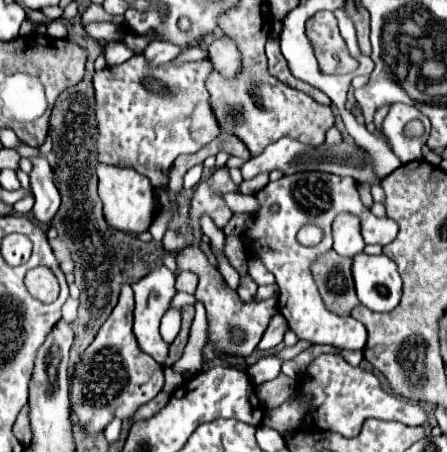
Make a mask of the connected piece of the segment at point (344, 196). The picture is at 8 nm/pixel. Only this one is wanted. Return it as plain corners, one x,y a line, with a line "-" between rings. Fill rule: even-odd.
306,171
296,175
286,175
274,183
268,183
264,189
256,193
260,201
260,209
252,215
246,235
252,237
250,253
258,255
264,265
274,273
276,283
280,287
280,311
286,315
290,329
310,343
330,343
340,349
364,349
366,345
366,329
354,317
338,317
330,313
320,293
316,291
314,277
310,273
310,265
324,253
332,249
330,241
330,225
338,213
352,213
362,223
362,237
366,243
388,245
396,239
398,225
388,217
378,219
366,209
358,197
356,181
352,177
338,177
322,171
-
278,205
276,213
270,213
270,207
-
306,223
320,225
324,229
324,241
316,247
304,247
296,241
296,233

